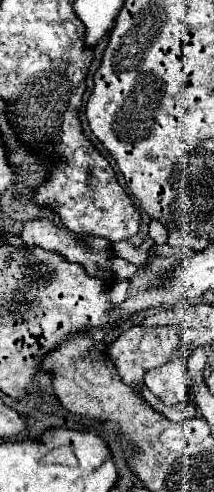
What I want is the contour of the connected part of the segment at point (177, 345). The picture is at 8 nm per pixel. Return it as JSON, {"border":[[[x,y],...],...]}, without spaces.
{"border":[[[132,325],[128,331],[124,331],[114,343],[108,345],[106,357],[116,367],[122,381],[132,387],[136,395],[142,393],[144,387],[144,373],[146,369],[152,369],[156,365],[168,363],[184,345],[184,335],[180,325],[162,325],[162,327],[144,327],[144,325]]]}

